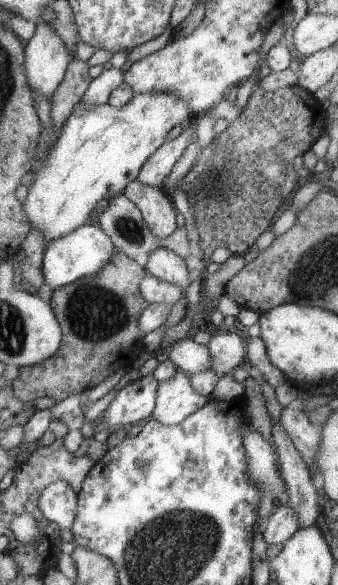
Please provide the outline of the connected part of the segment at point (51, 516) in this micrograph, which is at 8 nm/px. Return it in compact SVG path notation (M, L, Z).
M63 480L49 483L45 489L41 489L37 505L45 519L51 526L59 526L60 529L69 529L75 519L76 493Z

